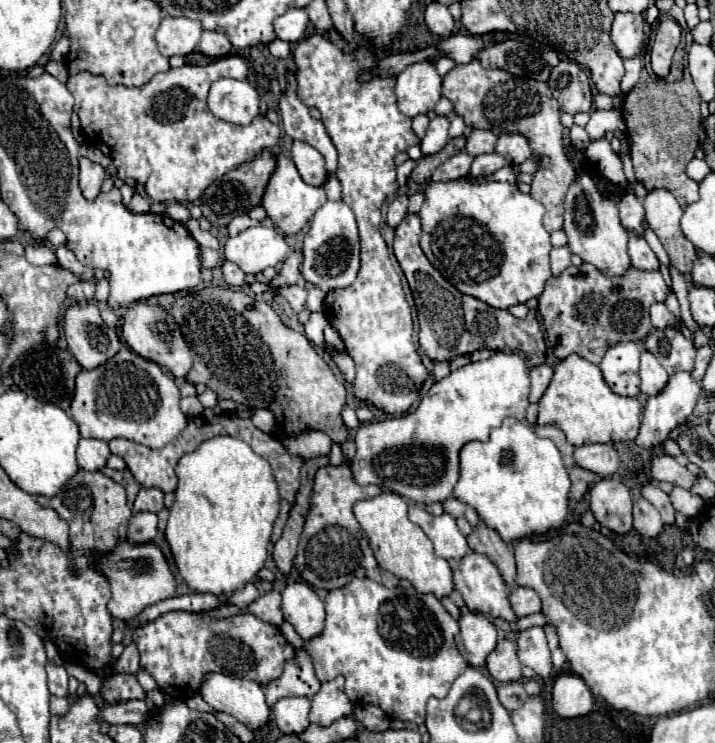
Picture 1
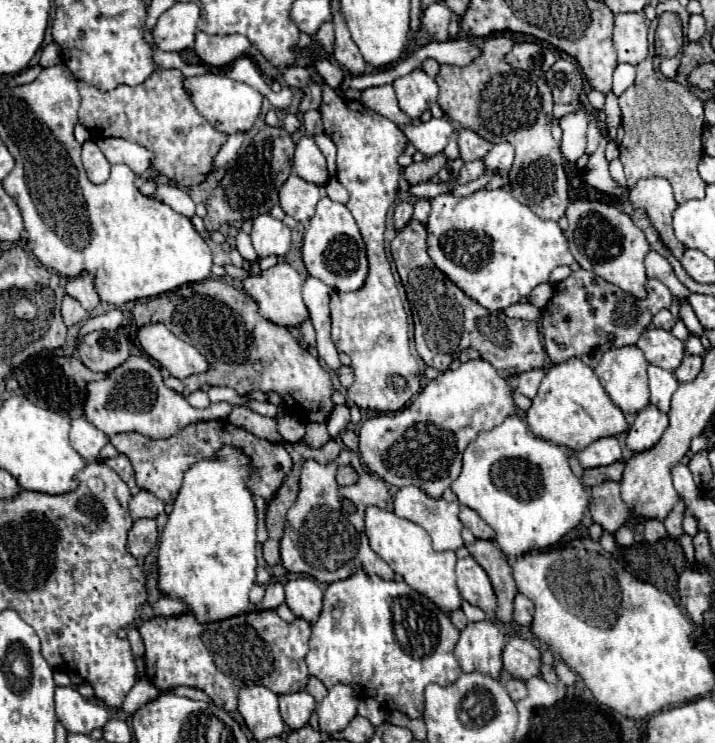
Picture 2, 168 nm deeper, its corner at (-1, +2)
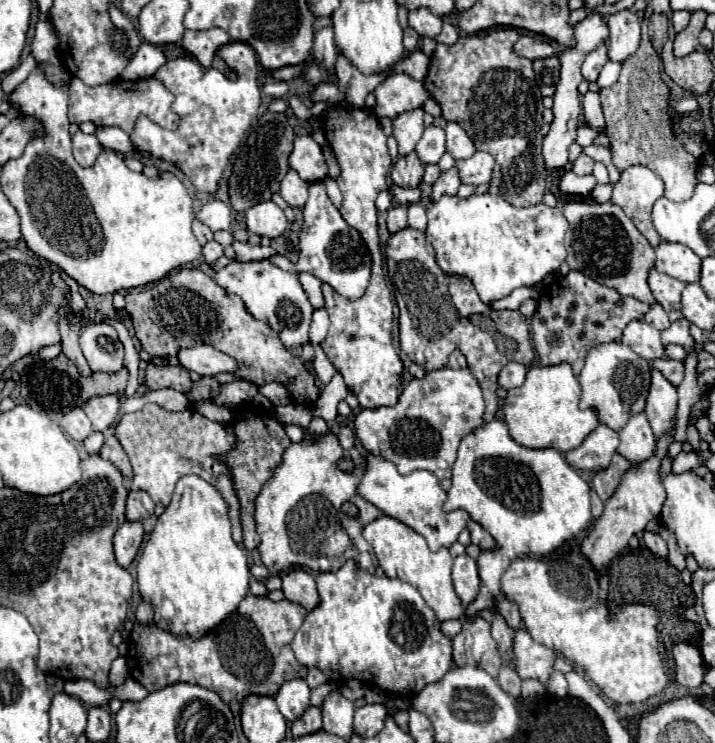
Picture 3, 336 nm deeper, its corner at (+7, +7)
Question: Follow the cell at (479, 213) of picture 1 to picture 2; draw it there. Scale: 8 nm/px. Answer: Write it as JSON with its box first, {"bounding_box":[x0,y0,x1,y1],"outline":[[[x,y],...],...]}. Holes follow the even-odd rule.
{"bounding_box":[428,190,574,310],"outline":[[[478,190],[472,196],[456,198],[440,194],[430,200],[432,212],[428,218],[428,254],[436,268],[440,268],[452,282],[456,282],[472,300],[486,310],[506,310],[508,306],[526,298],[538,284],[548,282],[552,270],[560,262],[574,262],[568,250],[568,238],[554,220],[540,220],[528,206],[522,206],[506,190]]]}

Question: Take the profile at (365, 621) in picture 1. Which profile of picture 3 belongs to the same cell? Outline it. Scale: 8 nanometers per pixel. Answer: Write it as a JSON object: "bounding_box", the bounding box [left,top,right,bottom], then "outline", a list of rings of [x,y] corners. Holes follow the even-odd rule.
{"bounding_box":[292,559,452,699],"outline":[[[348,559],[338,571],[320,573],[316,581],[320,603],[306,615],[292,641],[292,651],[300,665],[320,669],[334,685],[344,685],[350,679],[358,679],[368,687],[382,689],[386,695],[404,699],[416,697],[424,685],[442,679],[452,669],[452,641],[442,633],[436,613],[424,603],[412,585],[400,579],[368,573],[356,567],[354,559]]]}

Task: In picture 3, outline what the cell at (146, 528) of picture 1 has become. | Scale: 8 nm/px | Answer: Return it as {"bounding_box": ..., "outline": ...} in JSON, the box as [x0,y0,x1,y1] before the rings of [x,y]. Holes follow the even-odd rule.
{"bounding_box":[114,521,144,567],"outline":[[[126,521],[114,535],[114,553],[116,553],[116,561],[122,565],[122,567],[128,567],[140,545],[142,545],[142,539],[144,539],[144,527],[140,521]]]}

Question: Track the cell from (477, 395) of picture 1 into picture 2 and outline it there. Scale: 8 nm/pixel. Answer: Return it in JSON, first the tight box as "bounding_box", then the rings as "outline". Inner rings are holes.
{"bounding_box":[360,360,516,498],"outline":[[[468,360],[460,364],[456,370],[448,370],[440,374],[436,380],[428,382],[424,390],[416,396],[416,400],[392,414],[380,414],[368,418],[360,428],[360,458],[362,462],[376,472],[384,482],[392,486],[418,486],[428,492],[428,496],[436,498],[460,476],[462,470],[462,454],[466,446],[476,440],[476,436],[484,430],[492,430],[502,424],[504,418],[516,412],[512,400],[512,384],[498,376],[498,372],[486,360]]]}

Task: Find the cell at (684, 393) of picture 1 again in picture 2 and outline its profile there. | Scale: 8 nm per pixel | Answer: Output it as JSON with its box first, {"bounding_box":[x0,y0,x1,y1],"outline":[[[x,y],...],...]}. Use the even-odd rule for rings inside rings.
{"bounding_box":[626,406,668,454],"outline":[[[648,406],[640,414],[636,414],[636,422],[632,422],[626,436],[626,448],[634,454],[650,450],[660,440],[666,426],[668,414],[662,414],[658,408]]]}

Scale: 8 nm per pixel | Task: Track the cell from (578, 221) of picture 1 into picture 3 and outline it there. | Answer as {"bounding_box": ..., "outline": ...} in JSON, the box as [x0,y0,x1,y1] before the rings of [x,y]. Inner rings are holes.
{"bounding_box":[562,201,656,305],"outline":[[[570,201],[562,207],[562,213],[570,223],[570,233],[566,233],[566,261],[572,269],[592,277],[606,287],[616,289],[620,295],[628,295],[650,305],[656,303],[646,283],[648,271],[654,267],[654,249],[618,205]]]}

